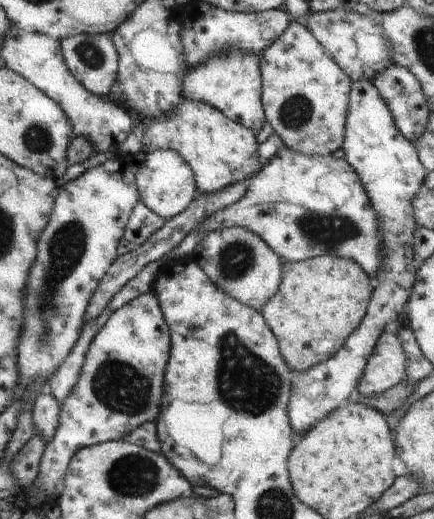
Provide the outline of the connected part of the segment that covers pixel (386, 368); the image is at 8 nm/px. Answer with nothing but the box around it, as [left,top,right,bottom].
[356,328,408,397]

